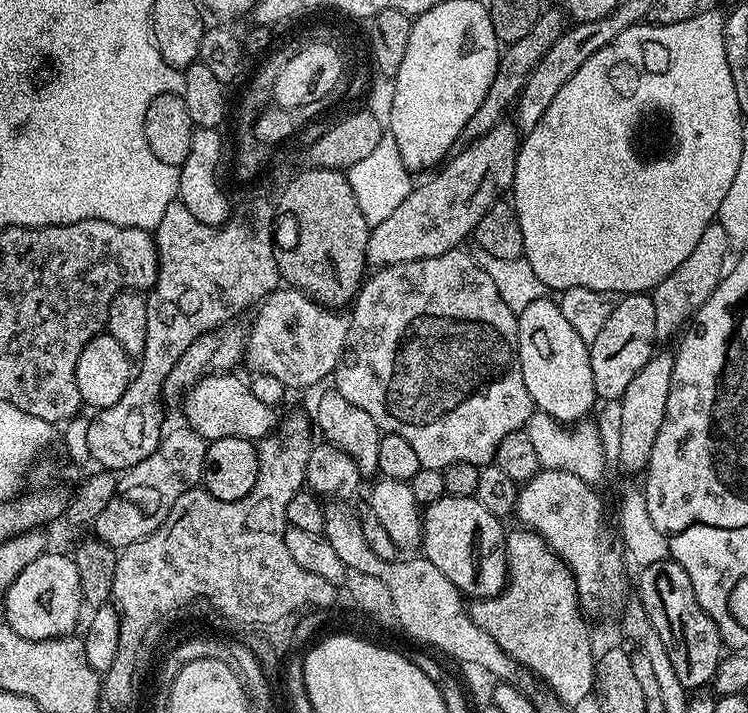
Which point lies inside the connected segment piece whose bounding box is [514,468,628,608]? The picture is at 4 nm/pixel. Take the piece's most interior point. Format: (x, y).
(566, 512)

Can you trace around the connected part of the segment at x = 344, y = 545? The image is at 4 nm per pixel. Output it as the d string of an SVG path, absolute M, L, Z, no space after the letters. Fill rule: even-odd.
M328 502L324 504L324 530L323 536L330 542L330 546L337 552L338 558L342 558L348 571L361 571L364 574L372 574L375 578L390 590L392 602L394 602L395 623L412 640L417 640L417 645L427 646L437 653L445 652L452 660L460 664L473 664L484 672L489 672L500 682L516 682L522 675L522 669L515 660L474 622L469 605L465 597L434 566L434 562L423 558L417 560L383 560L370 550L370 542L366 542L366 534L362 534L359 515L352 512L351 503ZM424 644L429 644L424 645ZM440 651L440 652L439 652Z

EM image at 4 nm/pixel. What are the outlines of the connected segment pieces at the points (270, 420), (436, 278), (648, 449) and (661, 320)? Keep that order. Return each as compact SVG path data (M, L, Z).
M214 372L211 376L203 376L184 393L182 403L183 423L209 442L218 438L242 438L259 442L273 435L278 427L277 409L266 402L258 402L251 387L245 381L243 384L232 372Z
M464 250L438 254L438 258L422 258L414 262L388 264L375 271L363 281L354 303L350 308L348 325L348 347L344 357L334 373L335 391L342 394L347 401L354 403L361 410L366 410L374 418L374 422L384 434L398 434L398 438L406 438L410 446L418 453L418 462L422 468L443 469L454 462L470 462L481 466L495 461L498 442L506 438L506 434L521 431L531 418L534 405L530 398L530 390L526 390L526 382L522 378L520 365L520 343L518 342L517 313L502 302L502 294L498 294L498 286L494 286L490 274L476 264L475 255L467 256Z
M657 351L638 370L638 374L630 381L630 386L620 395L622 406L622 430L620 431L619 467L647 469L648 459L654 450L654 438L658 438L658 430L662 430L662 418L666 416L666 398L670 396L670 378L674 370L675 355L671 351Z
M713 222L702 230L702 238L698 238L698 246L690 250L690 255L674 274L662 278L662 282L653 288L650 295L654 302L654 334L657 341L664 342L673 336L679 337L685 326L695 317L697 310L702 307L714 294L714 290L720 285L726 275L724 259L728 256L730 241L726 230L722 230L719 222Z

